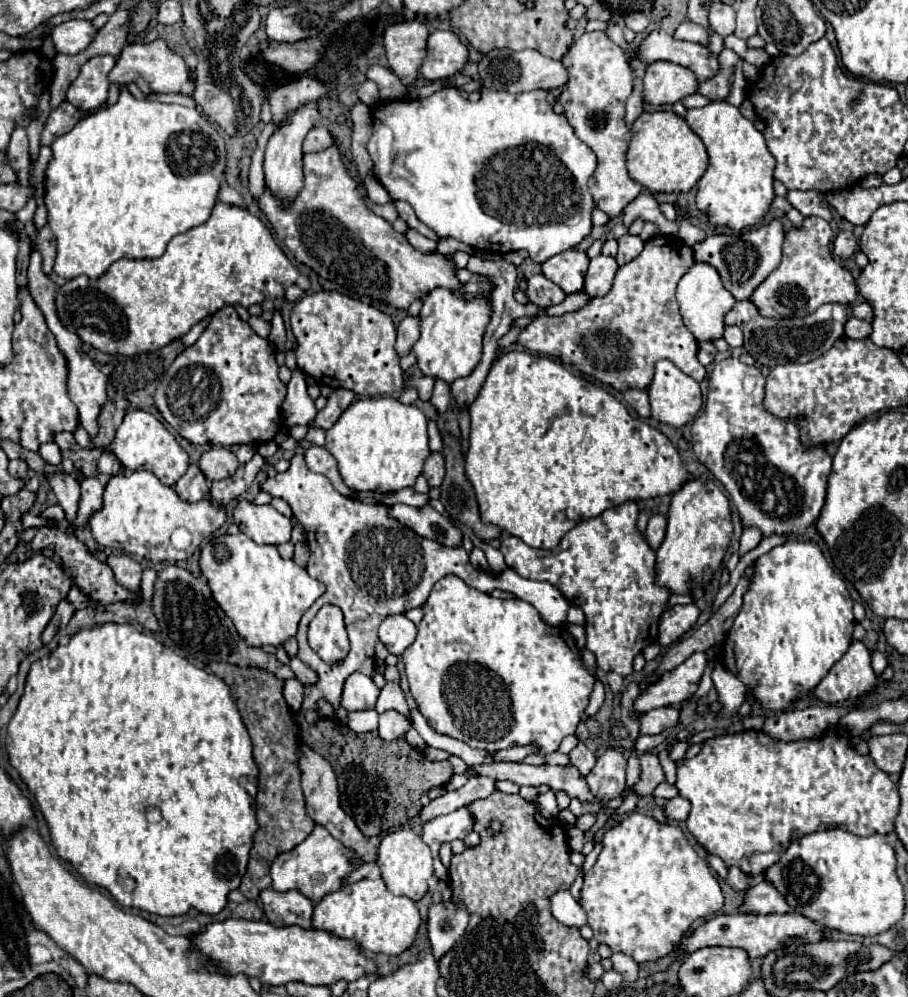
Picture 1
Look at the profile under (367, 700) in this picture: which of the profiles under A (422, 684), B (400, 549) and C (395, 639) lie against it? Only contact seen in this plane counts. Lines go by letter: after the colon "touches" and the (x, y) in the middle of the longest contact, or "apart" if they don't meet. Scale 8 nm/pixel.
A: apart
B: touches (347, 677)
C: apart

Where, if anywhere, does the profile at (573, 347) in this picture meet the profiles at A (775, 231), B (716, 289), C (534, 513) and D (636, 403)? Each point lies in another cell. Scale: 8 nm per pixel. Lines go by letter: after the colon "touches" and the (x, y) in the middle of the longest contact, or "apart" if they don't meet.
A: touches (692, 255)
B: touches (678, 306)
C: touches (541, 354)
D: touches (635, 388)

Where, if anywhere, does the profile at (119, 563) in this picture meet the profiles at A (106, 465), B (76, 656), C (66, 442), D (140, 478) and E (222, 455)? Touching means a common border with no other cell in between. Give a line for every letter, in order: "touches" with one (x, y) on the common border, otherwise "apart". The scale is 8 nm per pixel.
A: apart
B: apart
C: apart
D: touches (128, 555)
E: apart

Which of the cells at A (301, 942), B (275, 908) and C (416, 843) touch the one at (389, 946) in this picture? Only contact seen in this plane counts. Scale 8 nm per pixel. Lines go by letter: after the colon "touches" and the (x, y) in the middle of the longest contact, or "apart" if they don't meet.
A: touches (344, 938)
B: touches (311, 915)
C: touches (393, 893)

